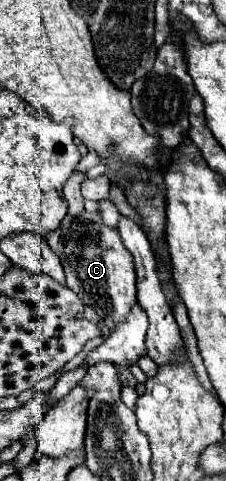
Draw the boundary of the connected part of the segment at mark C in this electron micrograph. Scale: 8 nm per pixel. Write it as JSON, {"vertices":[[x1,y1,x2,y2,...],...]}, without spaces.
{"vertices":[[98,212,68,214,62,224,46,236,48,246,60,258,68,288,74,290,84,304,90,304,100,316,112,316,112,322,122,322,130,308,136,304,136,278,134,278,134,258,122,244,116,228,104,224]]}

